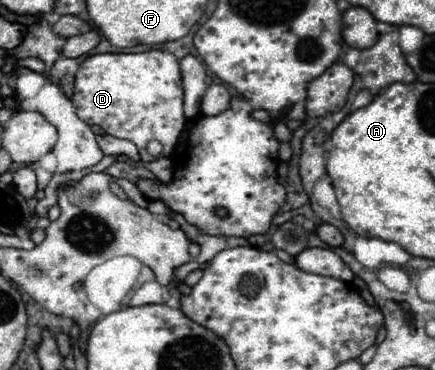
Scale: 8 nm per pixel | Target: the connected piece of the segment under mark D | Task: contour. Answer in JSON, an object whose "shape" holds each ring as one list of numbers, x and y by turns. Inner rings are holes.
{"shape":[[149,50,149,52,121,52,121,54,93,54,89,56,75,74,75,86,73,86,73,104,77,110,77,116,89,124,99,126,107,134,115,138,131,140,141,154,143,162,155,160,147,154,147,142,159,140,163,144,161,156,171,156,179,136,187,124,183,114,183,88,181,88,181,74,179,74,179,62,171,52,165,50]]}

